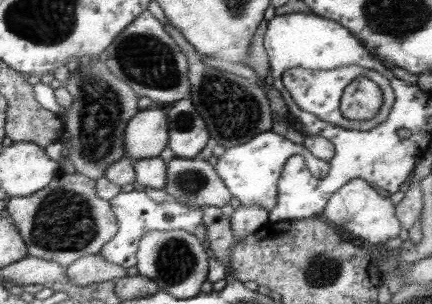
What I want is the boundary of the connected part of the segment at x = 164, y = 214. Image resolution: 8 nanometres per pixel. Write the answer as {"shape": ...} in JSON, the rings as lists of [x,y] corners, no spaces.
{"shape":[[[135,188],[127,192],[118,192],[111,198],[111,207],[114,210],[118,222],[118,231],[109,242],[104,243],[98,254],[106,259],[107,263],[118,265],[119,267],[133,267],[136,264],[136,251],[138,243],[148,231],[171,231],[179,229],[194,235],[197,239],[206,239],[206,227],[202,222],[202,212],[197,208],[187,207],[173,199],[162,202],[155,202],[146,192],[140,188]]]}

